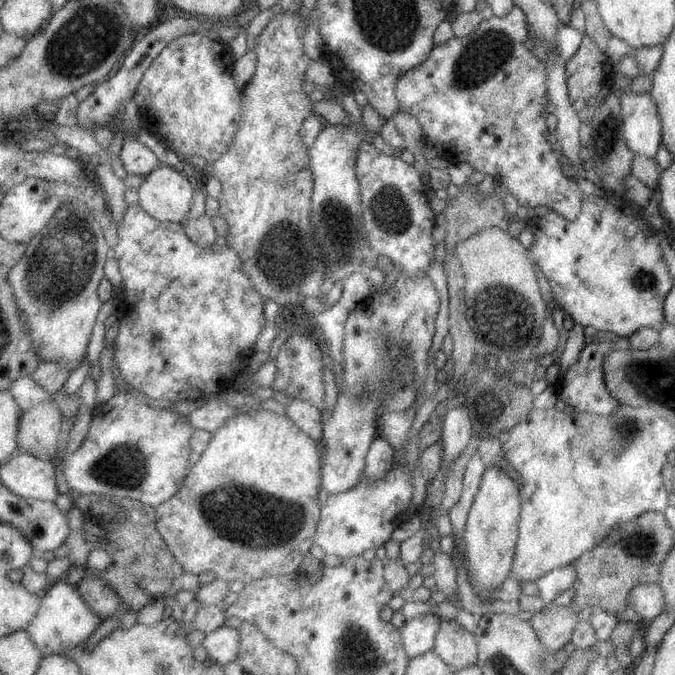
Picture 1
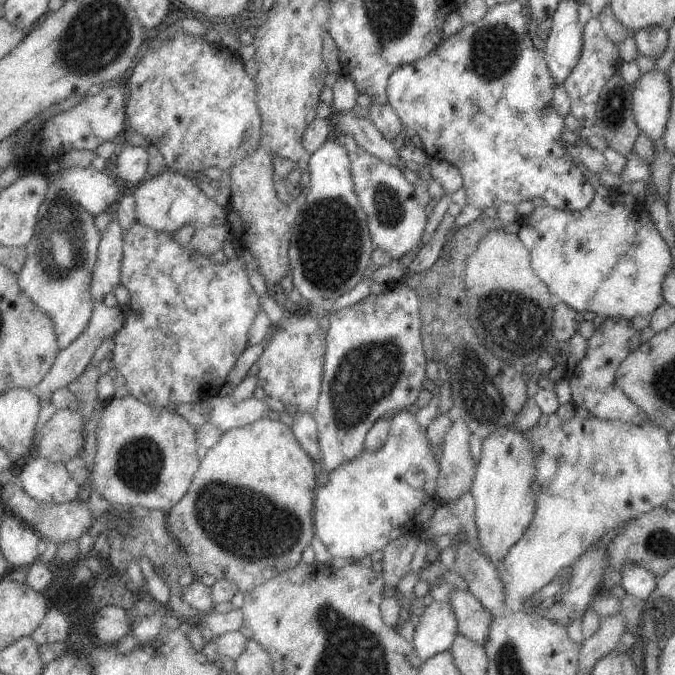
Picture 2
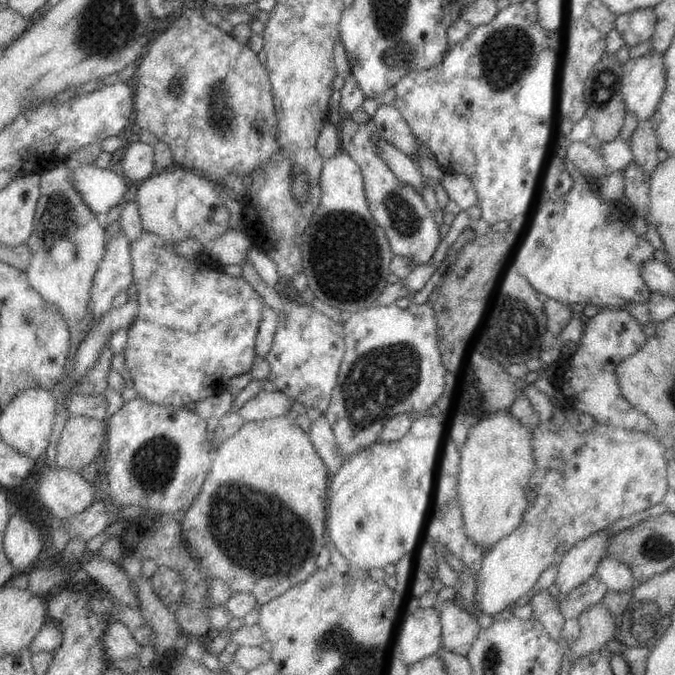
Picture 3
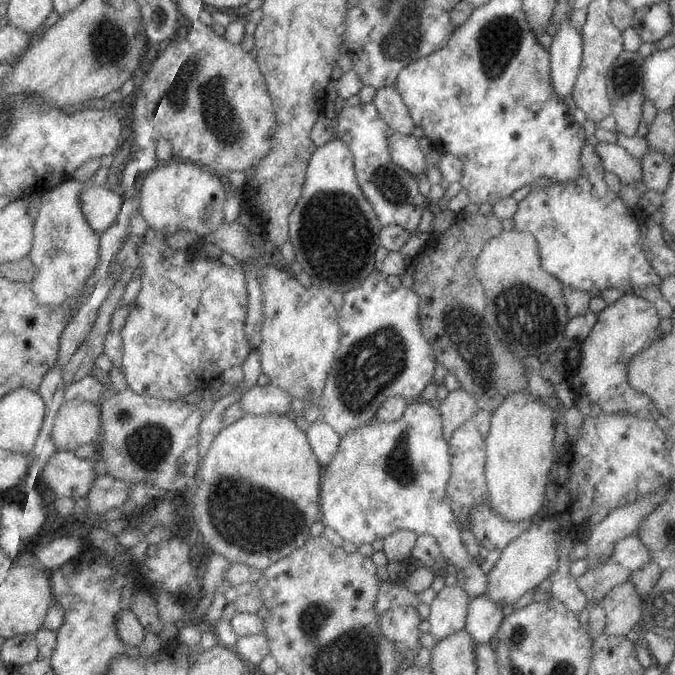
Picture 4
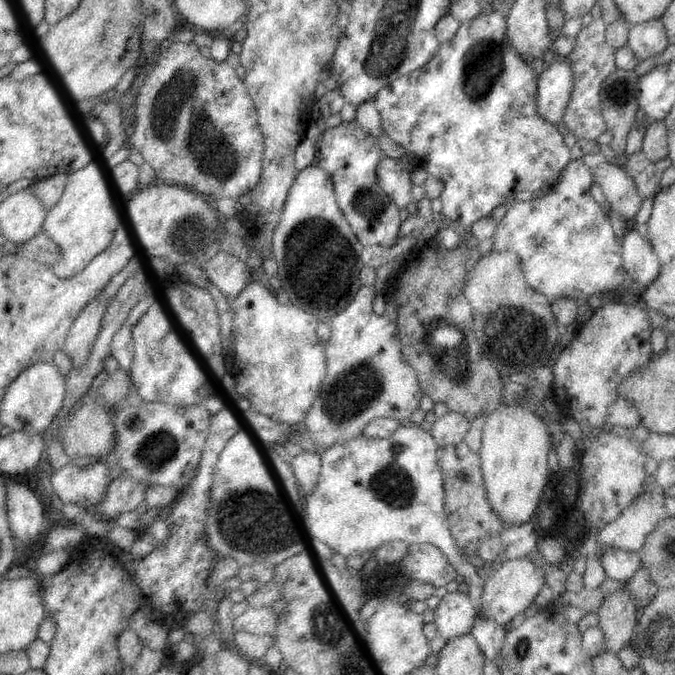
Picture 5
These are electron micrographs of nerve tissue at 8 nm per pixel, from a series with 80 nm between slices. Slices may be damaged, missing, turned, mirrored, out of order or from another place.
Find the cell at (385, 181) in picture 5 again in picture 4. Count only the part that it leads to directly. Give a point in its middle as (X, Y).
(405, 151)

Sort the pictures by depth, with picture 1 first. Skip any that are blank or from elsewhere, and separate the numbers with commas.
1, 2, 3, 4, 5

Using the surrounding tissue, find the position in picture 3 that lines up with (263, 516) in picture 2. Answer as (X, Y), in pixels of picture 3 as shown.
(275, 521)

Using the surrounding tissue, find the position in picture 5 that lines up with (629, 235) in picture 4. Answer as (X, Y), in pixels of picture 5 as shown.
(614, 247)

